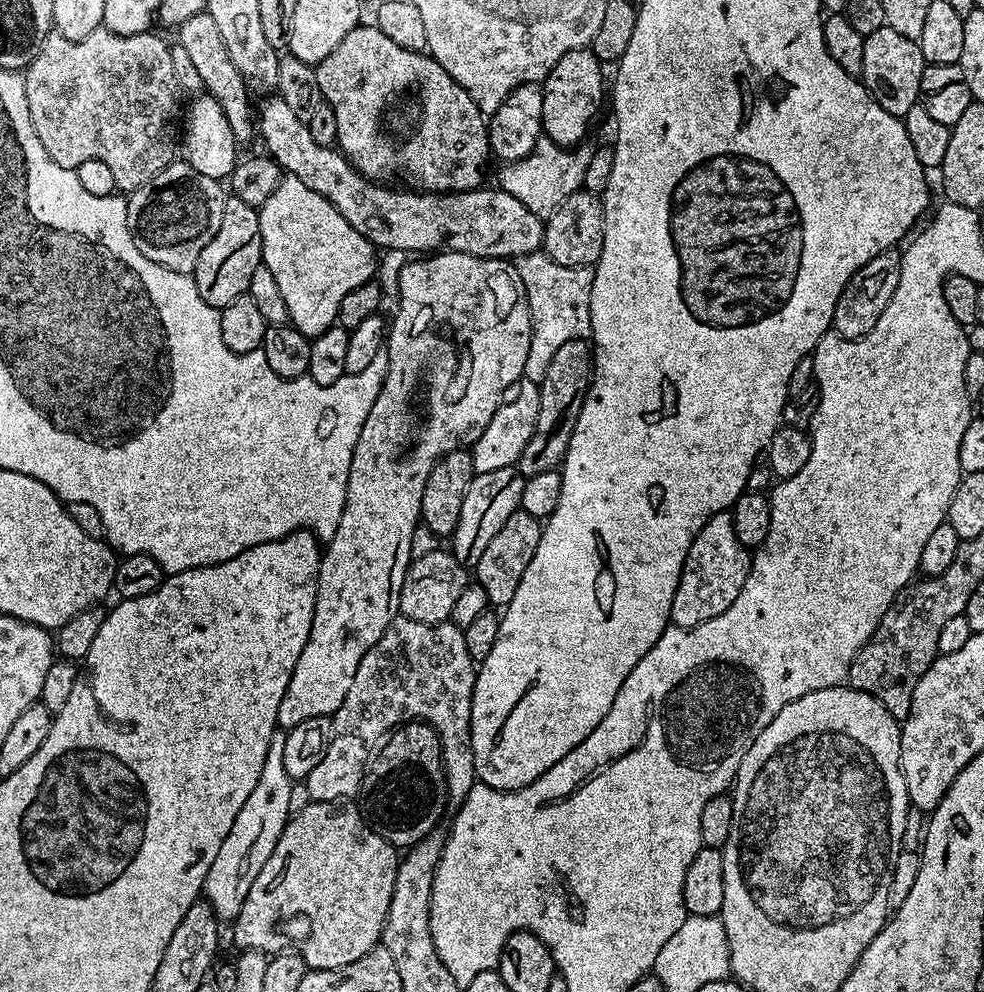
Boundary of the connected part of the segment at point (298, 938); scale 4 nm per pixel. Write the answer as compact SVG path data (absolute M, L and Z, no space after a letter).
M319 802L305 805L289 819L278 846L274 846L274 854L258 870L258 878L254 878L254 886L250 886L250 894L246 894L246 902L242 902L242 910L231 925L232 936L240 950L268 950L272 936L277 936L292 943L289 945L299 952L309 969L341 968L381 943L390 898L396 889L398 852L368 827L355 807Z

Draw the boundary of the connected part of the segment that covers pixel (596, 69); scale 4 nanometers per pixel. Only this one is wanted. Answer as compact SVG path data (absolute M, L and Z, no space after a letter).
M591 47L570 50L566 54L562 54L562 58L558 58L558 62L554 62L554 70L550 70L548 77L542 81L544 93L542 98L543 135L565 150L579 145L587 137L584 135L587 134L588 127L591 126L592 119L595 118L596 111L600 108L600 103L603 100L605 103L606 80L604 84L604 72L600 68L603 68L602 62L593 54Z

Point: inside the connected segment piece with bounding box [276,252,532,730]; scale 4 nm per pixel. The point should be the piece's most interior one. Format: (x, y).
(460, 338)

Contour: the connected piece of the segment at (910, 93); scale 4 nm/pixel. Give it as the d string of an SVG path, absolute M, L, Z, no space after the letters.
M885 26L864 37L862 83L878 106L890 114L902 118L921 99L920 83L925 67L919 43L906 38L906 34L898 34L898 30Z

